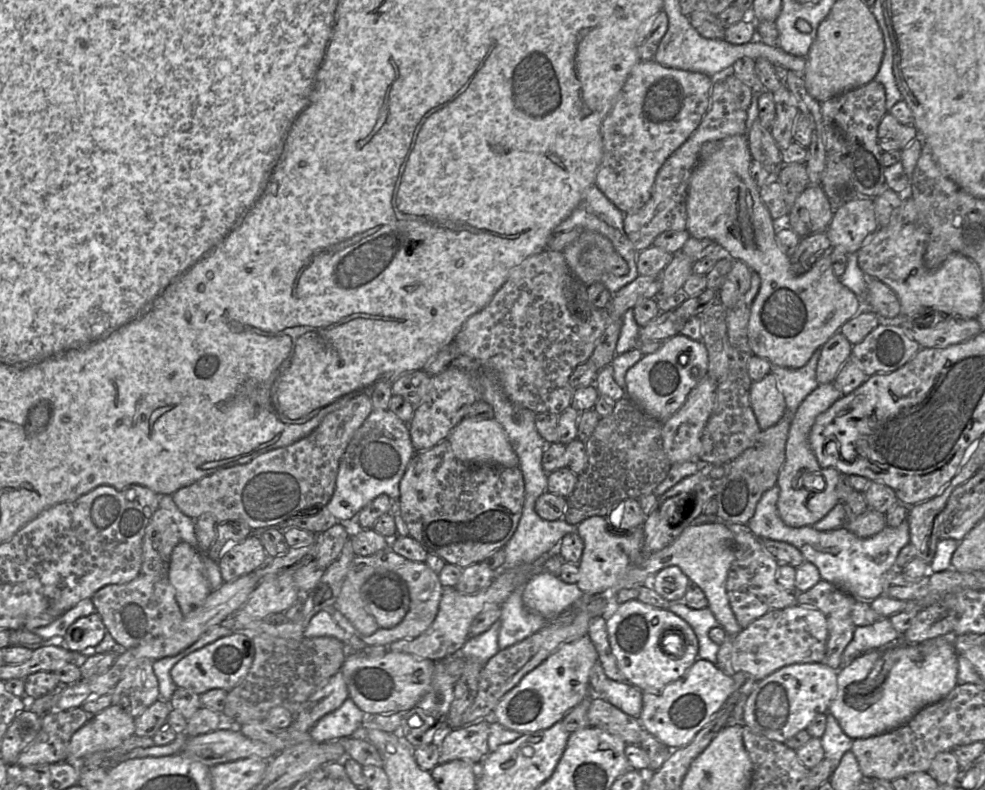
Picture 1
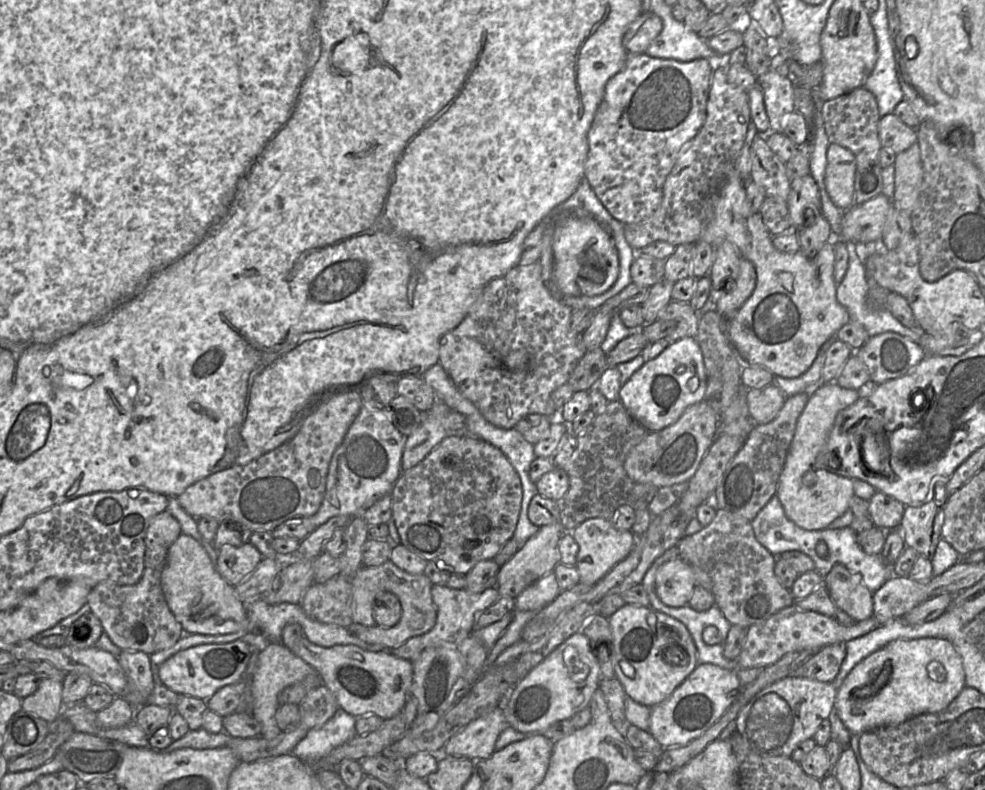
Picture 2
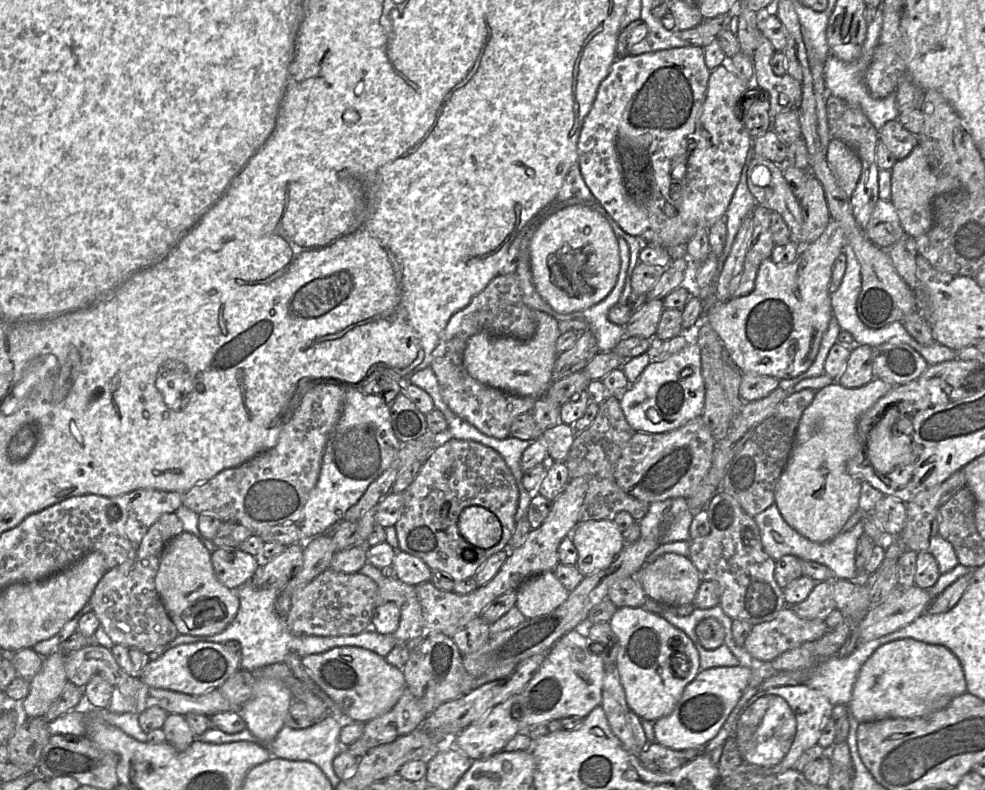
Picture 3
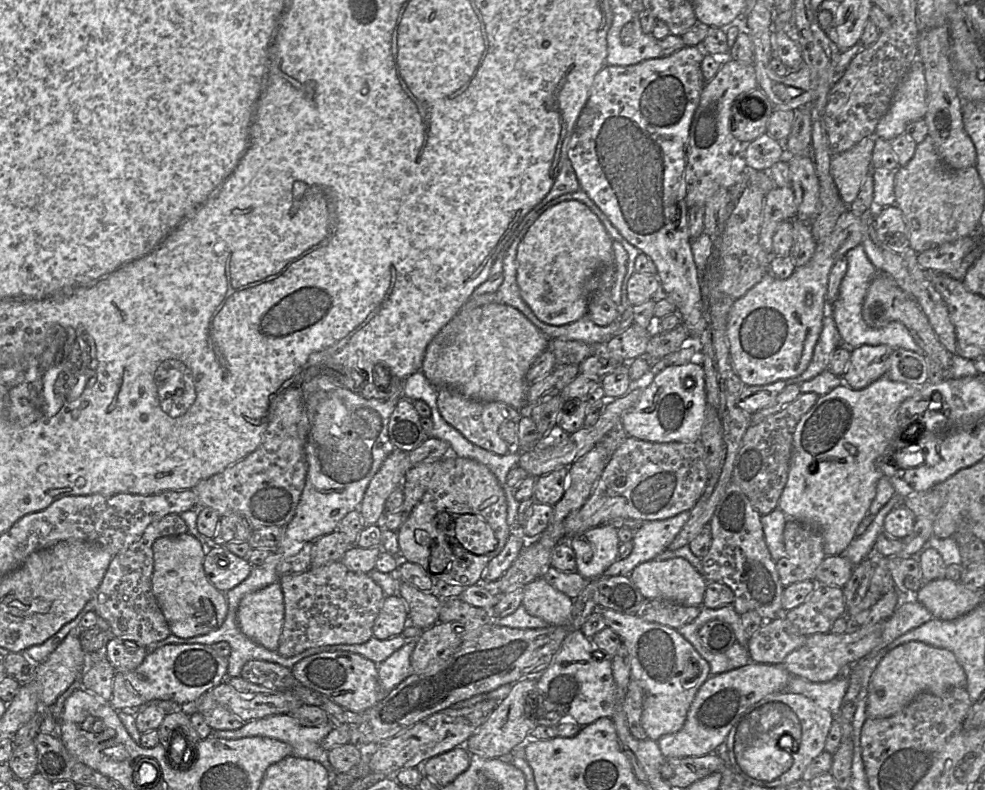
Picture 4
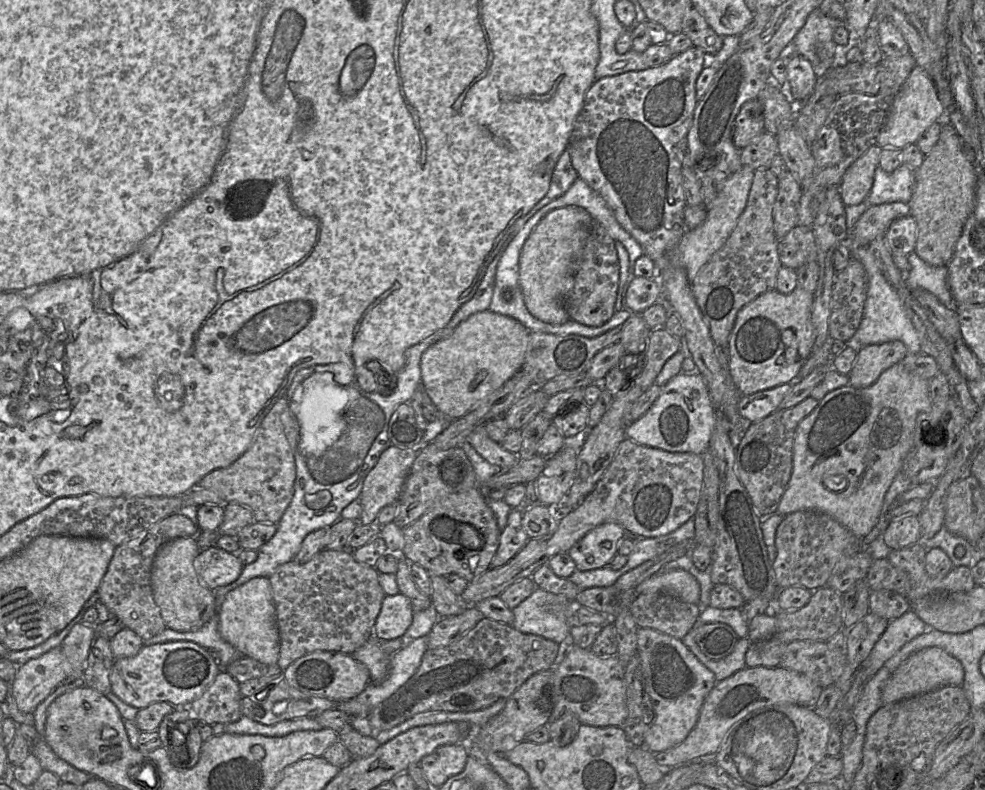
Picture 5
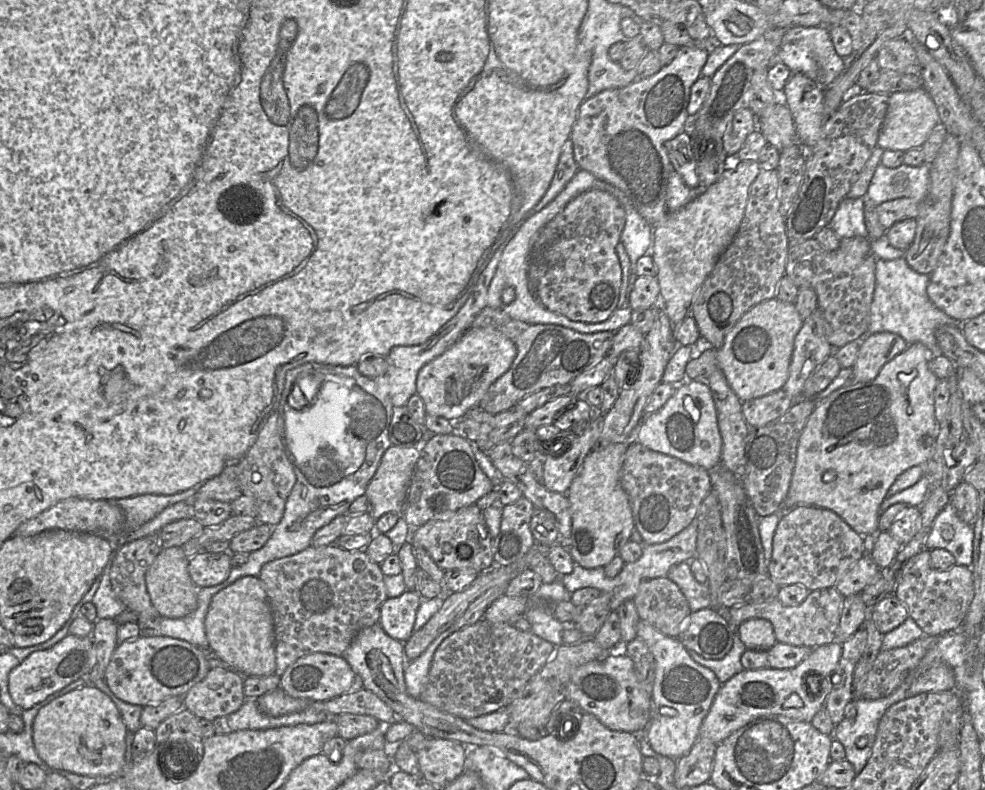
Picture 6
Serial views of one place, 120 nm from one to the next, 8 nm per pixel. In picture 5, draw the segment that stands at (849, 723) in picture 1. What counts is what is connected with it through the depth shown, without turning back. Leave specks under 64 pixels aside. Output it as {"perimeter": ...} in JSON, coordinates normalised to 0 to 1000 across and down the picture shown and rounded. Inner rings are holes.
{"perimeter":[[[952,819],[939,820],[920,834],[901,861],[895,876],[895,889],[896,892],[902,892],[958,868],[977,868],[978,862],[979,847],[975,837]]]}

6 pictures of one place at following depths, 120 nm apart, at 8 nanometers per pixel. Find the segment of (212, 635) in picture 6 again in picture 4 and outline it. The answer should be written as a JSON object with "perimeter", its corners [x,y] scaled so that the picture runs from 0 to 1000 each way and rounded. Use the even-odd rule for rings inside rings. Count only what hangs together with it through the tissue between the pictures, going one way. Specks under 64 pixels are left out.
{"perimeter":[[[283,737],[249,753],[241,772],[244,797],[272,823],[281,824],[289,778]]]}

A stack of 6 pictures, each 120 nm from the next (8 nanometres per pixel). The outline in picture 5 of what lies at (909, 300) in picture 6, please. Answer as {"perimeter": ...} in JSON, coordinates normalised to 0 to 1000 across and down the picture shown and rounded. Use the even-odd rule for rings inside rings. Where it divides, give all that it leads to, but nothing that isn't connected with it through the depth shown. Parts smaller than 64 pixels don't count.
{"perimeter":[[[881,311],[864,313],[863,324],[876,335],[880,347],[880,372],[876,400],[865,435],[879,438],[912,430],[919,435],[923,447],[935,447],[932,422],[920,396],[918,385],[911,368],[897,352]],[[928,318],[922,322],[924,342],[918,346],[918,356],[925,368],[940,367],[951,376],[961,390],[970,390],[968,375],[961,359],[961,337],[945,337]]]}

